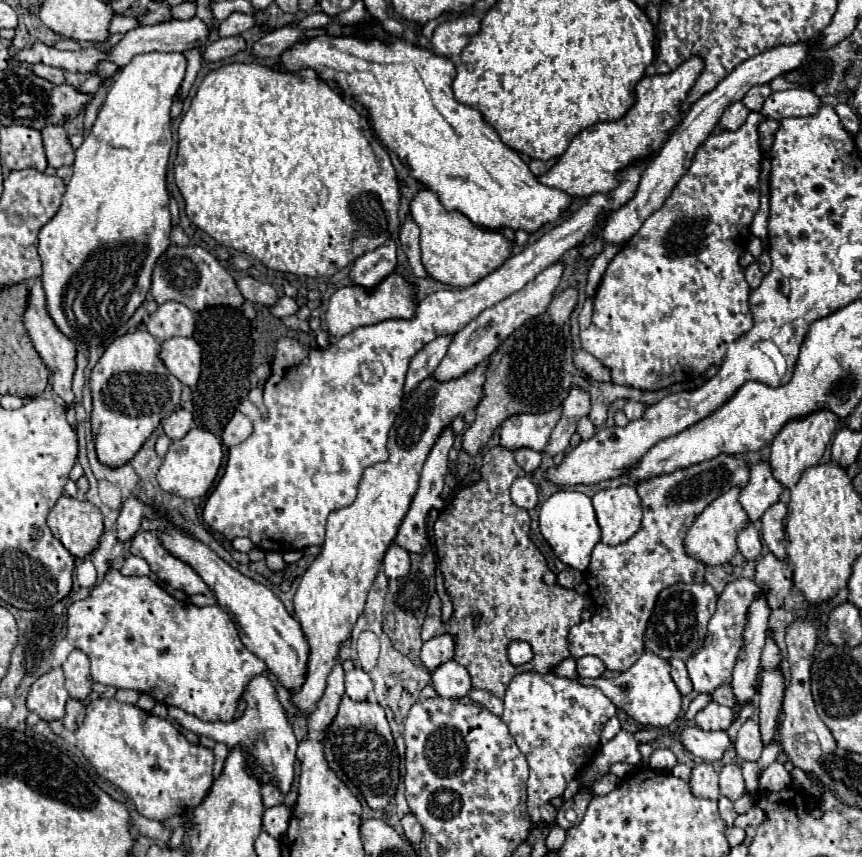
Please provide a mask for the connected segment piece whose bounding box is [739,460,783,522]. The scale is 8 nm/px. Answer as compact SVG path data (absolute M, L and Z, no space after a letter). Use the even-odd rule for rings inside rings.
M767 460L751 464L749 470L749 482L741 490L741 506L747 512L751 522L757 522L763 512L779 500L779 494L783 492L783 484L775 480L773 468Z

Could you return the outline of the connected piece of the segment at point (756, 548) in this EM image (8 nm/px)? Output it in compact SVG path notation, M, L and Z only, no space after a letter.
M749 524L745 530L739 532L737 546L739 546L739 552L745 560L757 560L761 556L761 538L759 538L759 532L755 530L753 524Z

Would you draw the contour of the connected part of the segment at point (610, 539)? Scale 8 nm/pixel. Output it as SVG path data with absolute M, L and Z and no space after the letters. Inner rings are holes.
M623 484L617 488L601 490L593 496L597 522L603 530L601 542L621 544L629 540L641 526L641 500L635 486Z

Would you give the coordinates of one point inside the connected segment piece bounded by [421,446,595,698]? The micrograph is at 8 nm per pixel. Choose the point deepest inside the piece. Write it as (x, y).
(493, 573)

